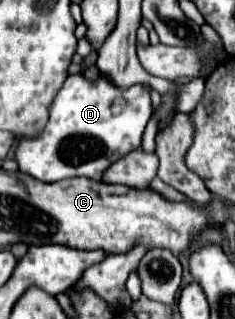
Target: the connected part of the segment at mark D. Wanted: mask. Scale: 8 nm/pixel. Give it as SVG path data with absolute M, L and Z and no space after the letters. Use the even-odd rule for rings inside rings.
M74 74L58 92L44 132L34 140L26 138L18 144L16 162L20 172L26 172L40 182L58 182L72 176L102 180L102 174L110 164L140 146L150 116L150 94L142 84L118 88L110 76L98 74L96 80L88 80L84 74Z

